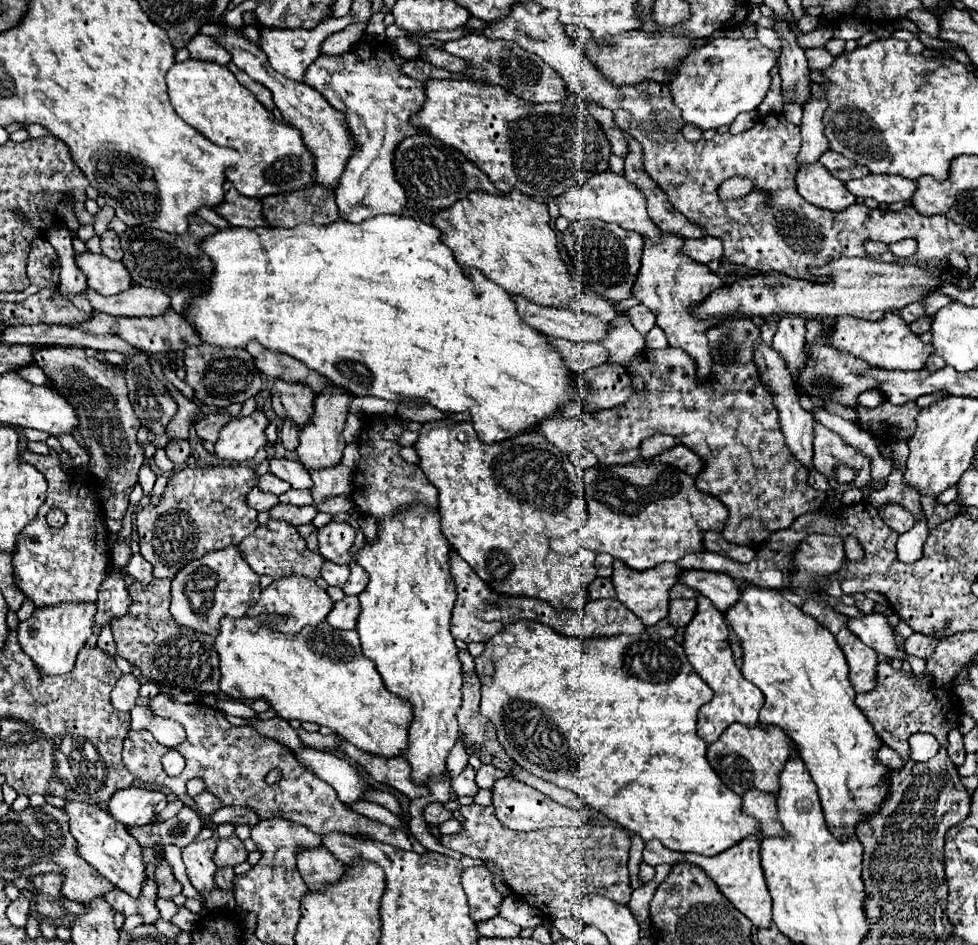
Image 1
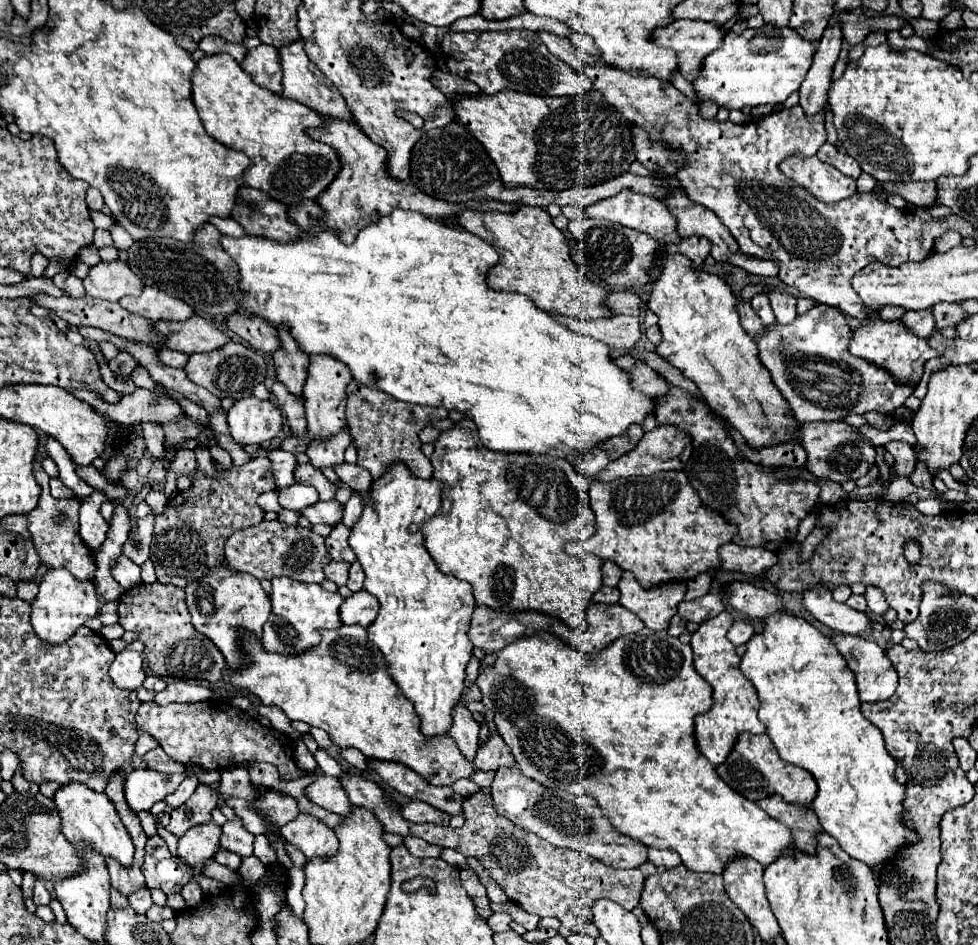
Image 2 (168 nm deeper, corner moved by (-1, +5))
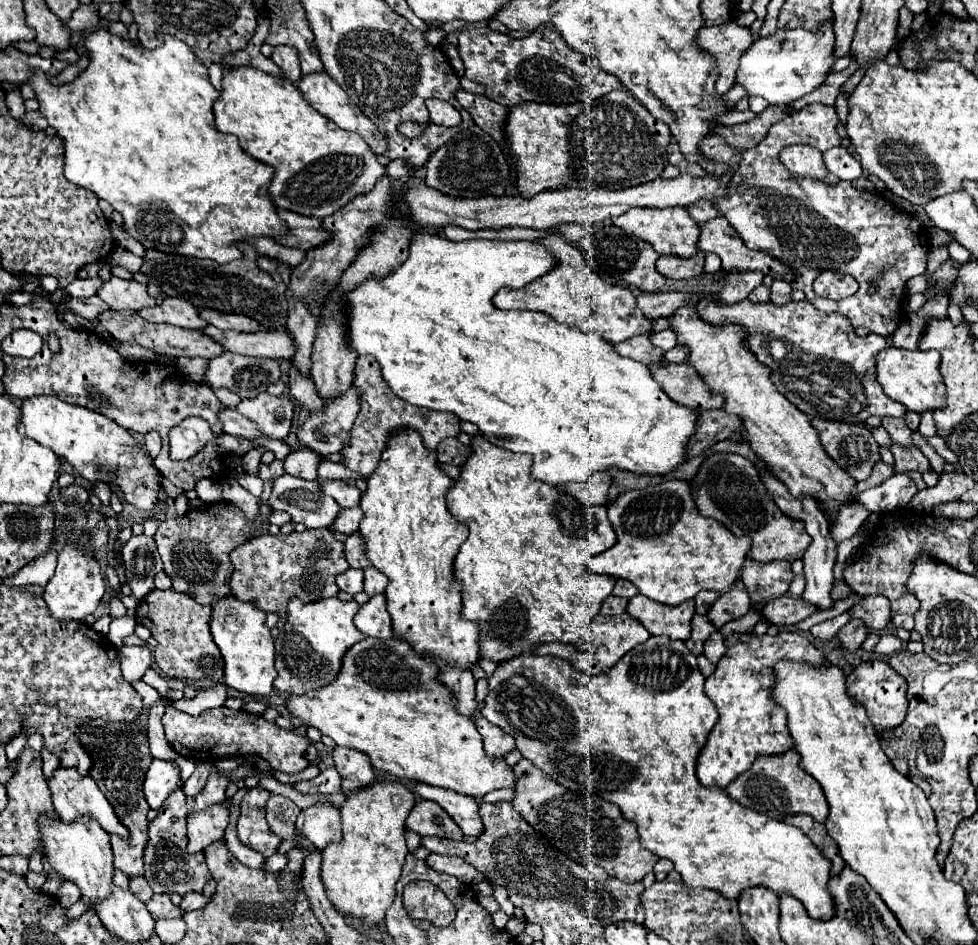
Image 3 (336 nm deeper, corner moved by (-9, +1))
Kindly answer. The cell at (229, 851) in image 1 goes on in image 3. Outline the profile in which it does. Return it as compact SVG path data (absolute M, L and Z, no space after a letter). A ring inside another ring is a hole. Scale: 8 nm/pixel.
M262 787L248 789L248 793L244 795L244 799L240 803L240 817L238 817L238 825L236 825L238 839L246 847L262 853L264 857L274 855L276 847L280 843L280 839L270 833L268 823L264 819L264 803L266 803L268 795L270 793Z

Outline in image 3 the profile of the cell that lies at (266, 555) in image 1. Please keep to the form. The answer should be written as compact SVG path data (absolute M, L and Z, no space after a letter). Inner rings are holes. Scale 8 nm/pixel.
M308 529L304 533L290 535L260 535L240 547L230 555L234 565L234 575L230 581L232 593L244 601L258 601L258 605L280 617L278 629L284 627L286 601L290 597L300 597L304 601L316 601L324 597L334 597L338 593L336 577L348 569L344 559L344 545L334 539L330 529Z

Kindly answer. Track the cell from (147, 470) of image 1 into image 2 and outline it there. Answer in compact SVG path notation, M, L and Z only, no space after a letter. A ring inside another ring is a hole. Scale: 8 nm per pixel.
M150 491L144 501L150 505L152 515L160 515L160 513L164 511L164 507L168 505L168 499L166 499L164 493L160 493L160 491Z

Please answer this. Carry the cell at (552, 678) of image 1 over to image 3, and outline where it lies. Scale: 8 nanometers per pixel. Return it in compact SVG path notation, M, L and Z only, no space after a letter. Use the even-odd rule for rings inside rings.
M650 637L640 647L634 647L632 651L628 651L628 655L624 655L612 669L602 671L600 675L588 675L584 671L578 671L576 667L572 667L570 663L564 663L564 659L554 657L554 655L544 655L544 657L520 655L520 657L498 663L496 671L488 677L488 695L484 701L486 701L486 707L482 709L482 715L490 723L494 723L496 727L500 727L502 731L506 731L508 735L512 735L516 739L516 749L522 753L524 759L532 761L550 779L554 779L556 783L560 783L562 787L566 787L570 791L594 793L594 795L600 795L602 799L608 799L610 803L616 803L620 807L624 819L636 823L638 835L640 835L640 845L644 849L656 853L658 857L670 859L674 863L674 869L682 875L684 883L688 883L690 887L708 887L708 889L720 891L722 895L738 899L744 889L764 885L764 887L770 887L776 895L786 891L786 893L794 895L796 899L800 899L804 903L808 915L814 919L830 919L832 917L834 903L832 903L832 897L828 895L828 889L826 889L826 883L830 879L830 865L828 865L828 859L824 859L820 855L820 851L816 851L816 845L800 829L796 829L784 821L768 819L766 815L760 815L748 807L742 807L738 801L732 801L732 797L722 787L704 787L698 781L696 759L698 759L698 753L700 753L702 743L706 741L710 729L718 721L718 711L704 693L704 675L698 671L694 653L688 651L682 641L672 641L668 637ZM512 675L522 675L528 681L528 687L526 685L520 685L520 687L518 685L506 685L506 681Z

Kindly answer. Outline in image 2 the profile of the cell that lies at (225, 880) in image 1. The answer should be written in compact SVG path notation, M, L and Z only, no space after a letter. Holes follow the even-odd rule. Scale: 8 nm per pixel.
M220 849L216 855L214 855L214 859L220 863L220 865L224 865L224 867L228 867L228 869L238 869L240 867L240 863L242 863L242 857L238 857L236 853L232 853L232 851L224 851L224 849Z

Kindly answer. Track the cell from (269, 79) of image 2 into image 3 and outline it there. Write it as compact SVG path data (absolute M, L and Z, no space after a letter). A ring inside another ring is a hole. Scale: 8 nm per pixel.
M286 45L274 47L270 59L280 67L282 75L284 75L290 83L298 83L302 71L300 71L298 55L296 55L296 51L292 51L292 47L286 47Z

